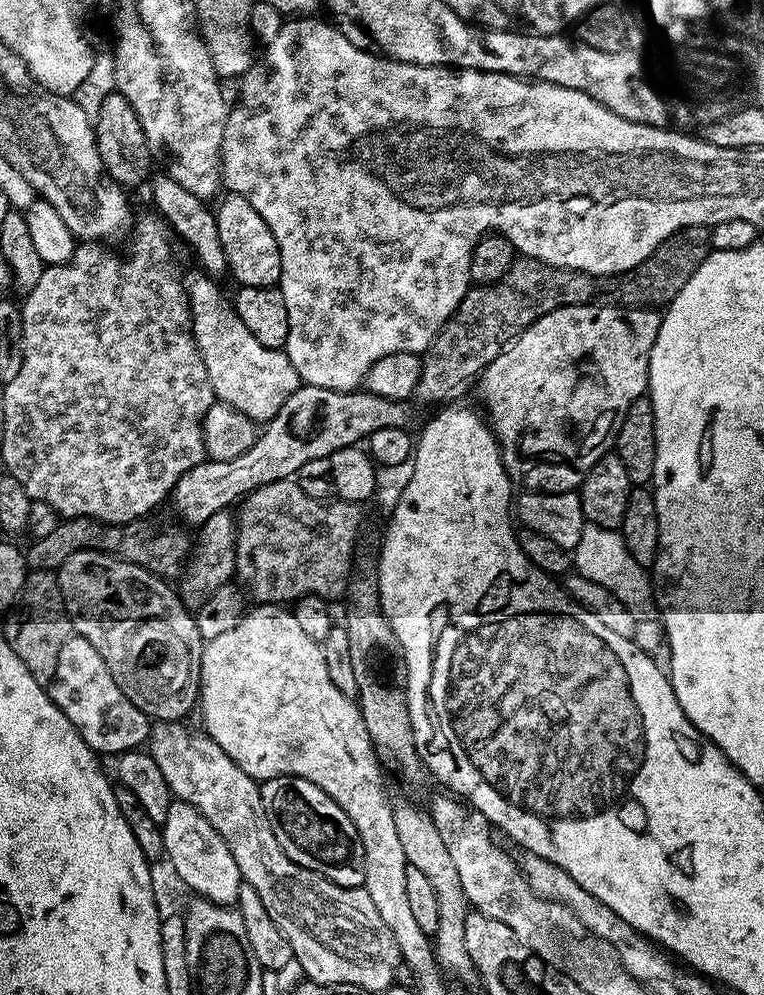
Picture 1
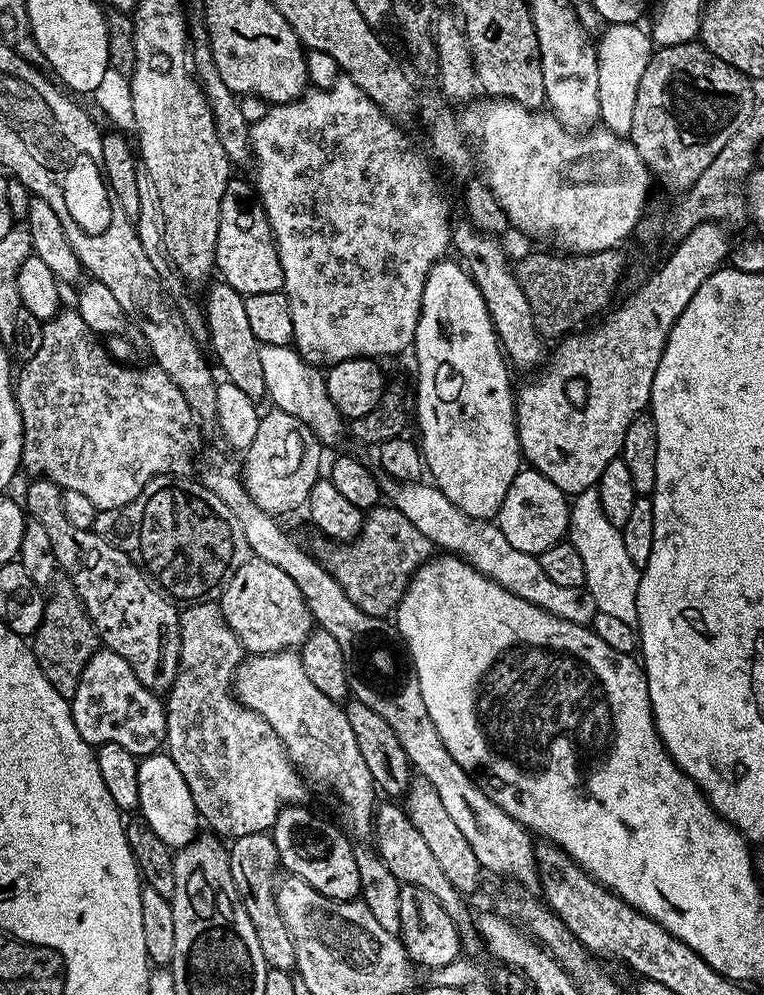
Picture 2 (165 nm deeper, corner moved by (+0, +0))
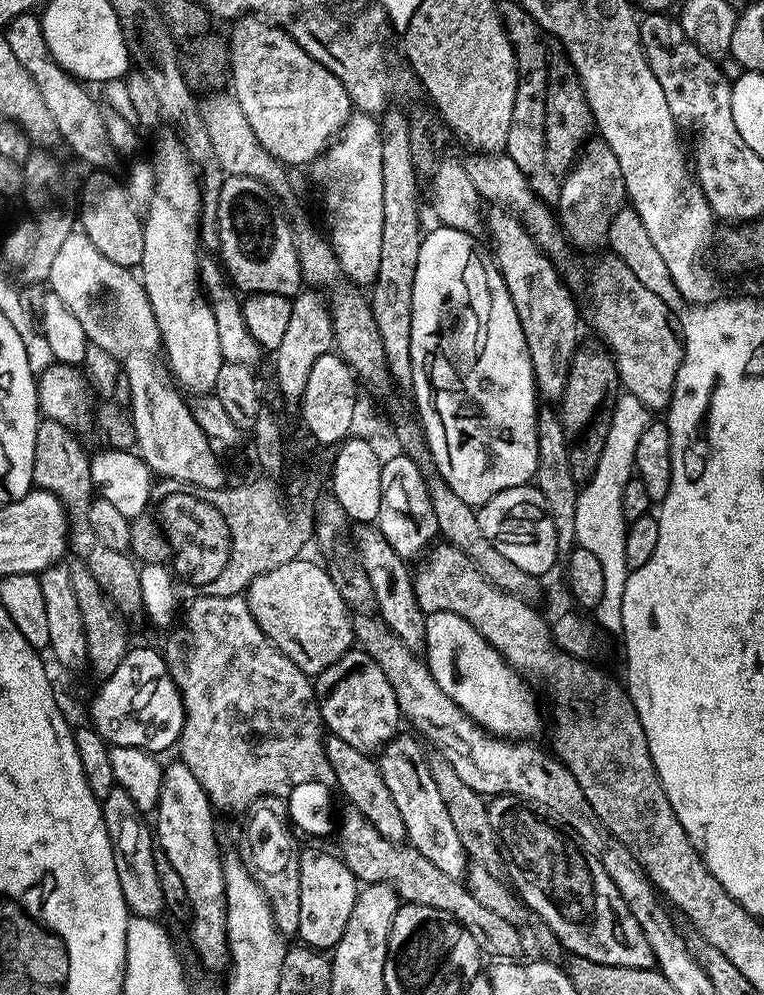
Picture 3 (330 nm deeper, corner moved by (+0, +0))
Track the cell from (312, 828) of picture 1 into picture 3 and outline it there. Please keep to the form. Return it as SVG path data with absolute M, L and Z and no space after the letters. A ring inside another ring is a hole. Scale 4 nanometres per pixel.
M301 851L300 885L302 886L302 914L300 915L299 939L307 947L317 950L335 949L342 938L346 922L354 910L358 895L358 881L339 855L328 852Z

